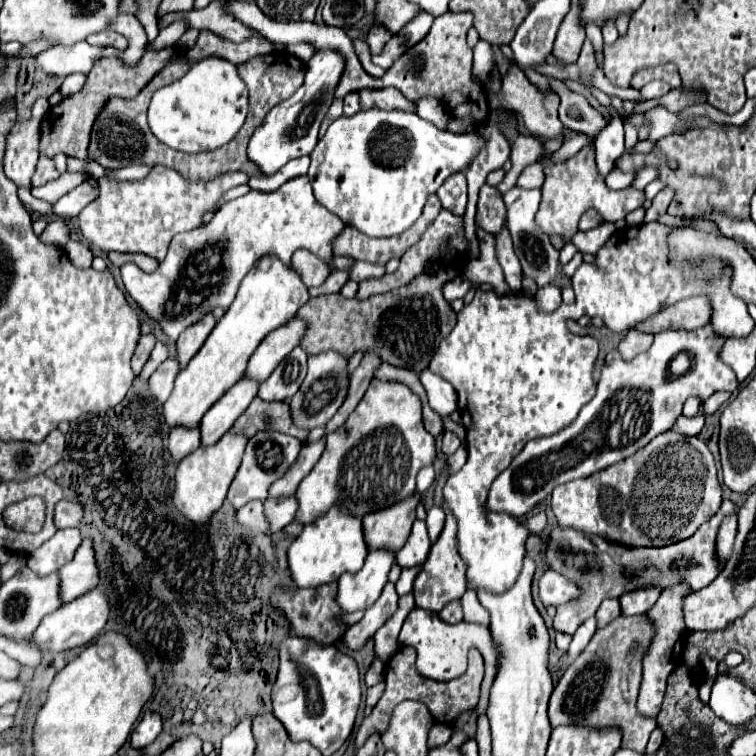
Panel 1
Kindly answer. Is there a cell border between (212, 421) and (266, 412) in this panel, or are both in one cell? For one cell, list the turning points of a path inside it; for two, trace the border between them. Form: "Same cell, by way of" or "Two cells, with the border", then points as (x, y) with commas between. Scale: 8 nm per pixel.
Two cells, with the border (231, 430), (236, 419), (244, 413), (248, 405), (257, 396)

